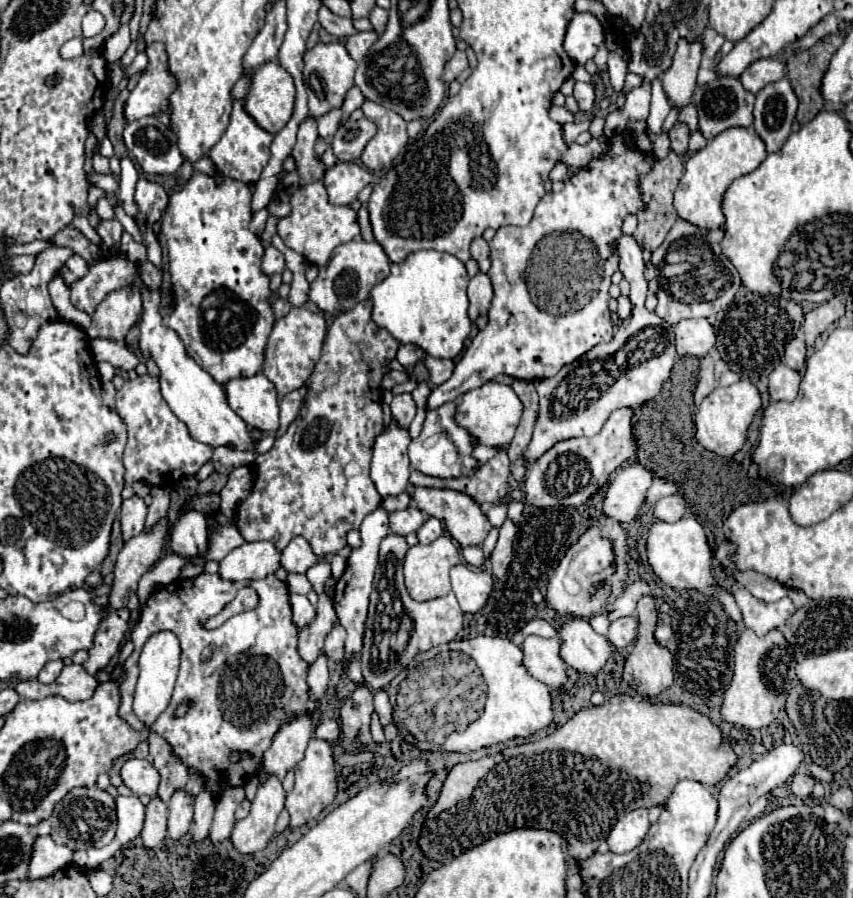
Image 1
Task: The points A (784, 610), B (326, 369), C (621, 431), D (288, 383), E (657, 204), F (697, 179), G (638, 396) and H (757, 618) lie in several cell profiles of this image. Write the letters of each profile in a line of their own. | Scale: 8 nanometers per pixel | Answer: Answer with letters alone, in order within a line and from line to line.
A H
B
C
D
E
F
G

